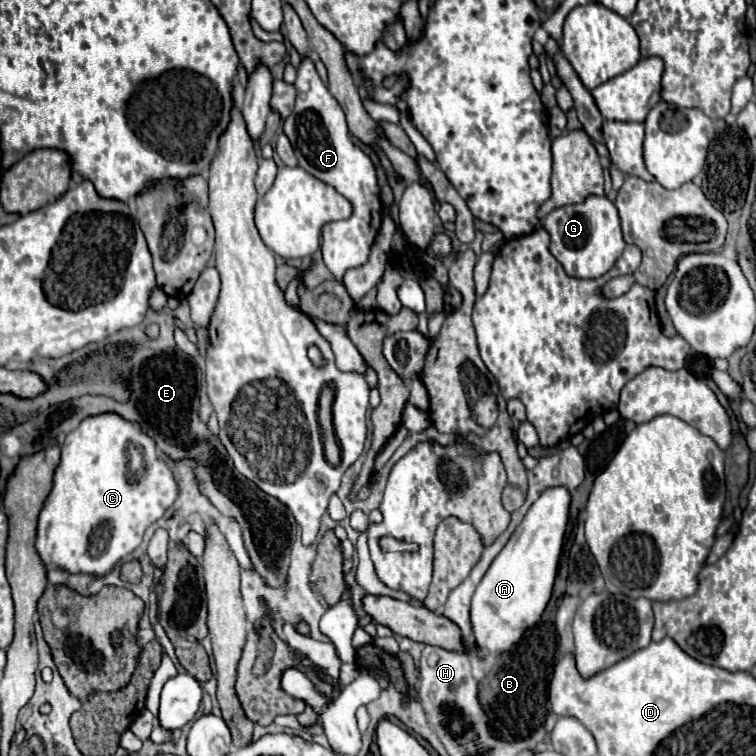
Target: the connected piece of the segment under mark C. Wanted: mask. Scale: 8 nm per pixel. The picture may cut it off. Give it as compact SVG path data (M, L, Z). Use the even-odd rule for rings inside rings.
M114 412L88 416L76 430L66 434L62 444L62 460L54 474L54 488L40 512L36 538L38 554L44 564L54 562L68 572L92 572L102 576L110 572L120 558L138 548L146 528L164 516L178 494L180 482L176 482L172 466L162 460L162 452L156 448L154 438L142 432L136 422Z

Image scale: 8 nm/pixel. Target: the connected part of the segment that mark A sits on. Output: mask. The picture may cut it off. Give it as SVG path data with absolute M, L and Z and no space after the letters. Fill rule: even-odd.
M546 488L530 506L522 524L514 530L478 584L472 598L472 628L476 638L476 654L480 658L510 650L514 642L518 642L522 634L540 620L552 594L568 524L568 510L568 488Z

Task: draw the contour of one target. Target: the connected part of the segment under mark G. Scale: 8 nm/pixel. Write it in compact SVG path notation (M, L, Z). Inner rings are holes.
M588 196L580 204L556 208L544 220L550 234L550 252L572 278L598 278L606 274L626 248L618 210L606 196Z

